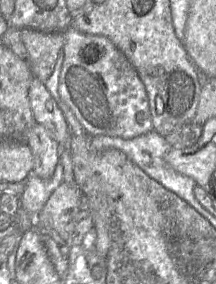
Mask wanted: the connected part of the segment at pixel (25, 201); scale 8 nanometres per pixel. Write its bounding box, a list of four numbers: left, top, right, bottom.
[19,162,63,215]

